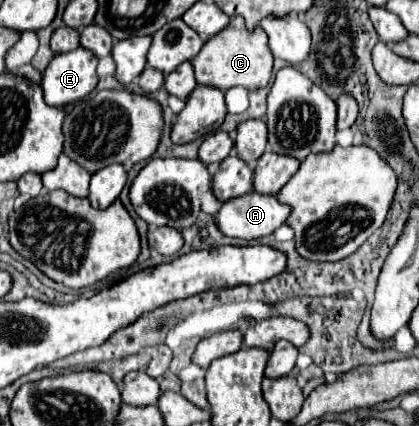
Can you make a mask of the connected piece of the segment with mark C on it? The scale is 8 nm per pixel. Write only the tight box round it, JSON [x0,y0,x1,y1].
[191,18,273,90]

